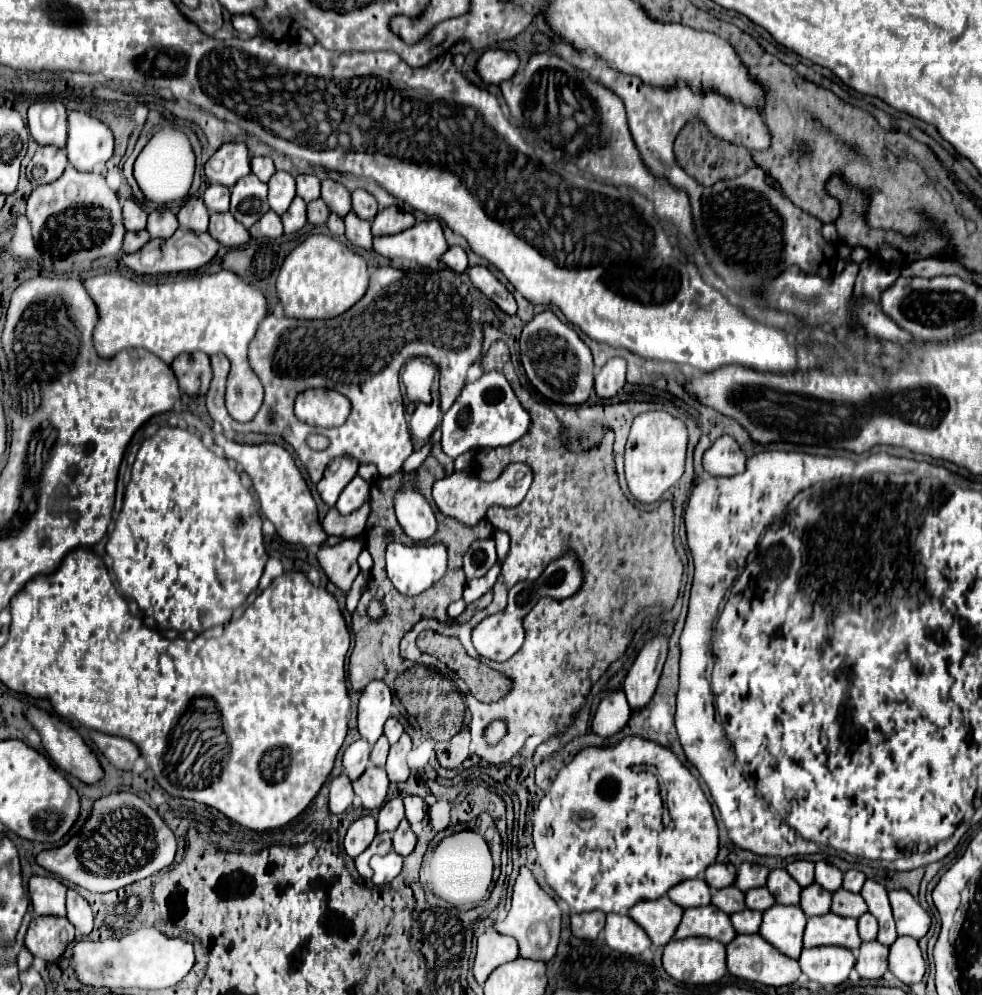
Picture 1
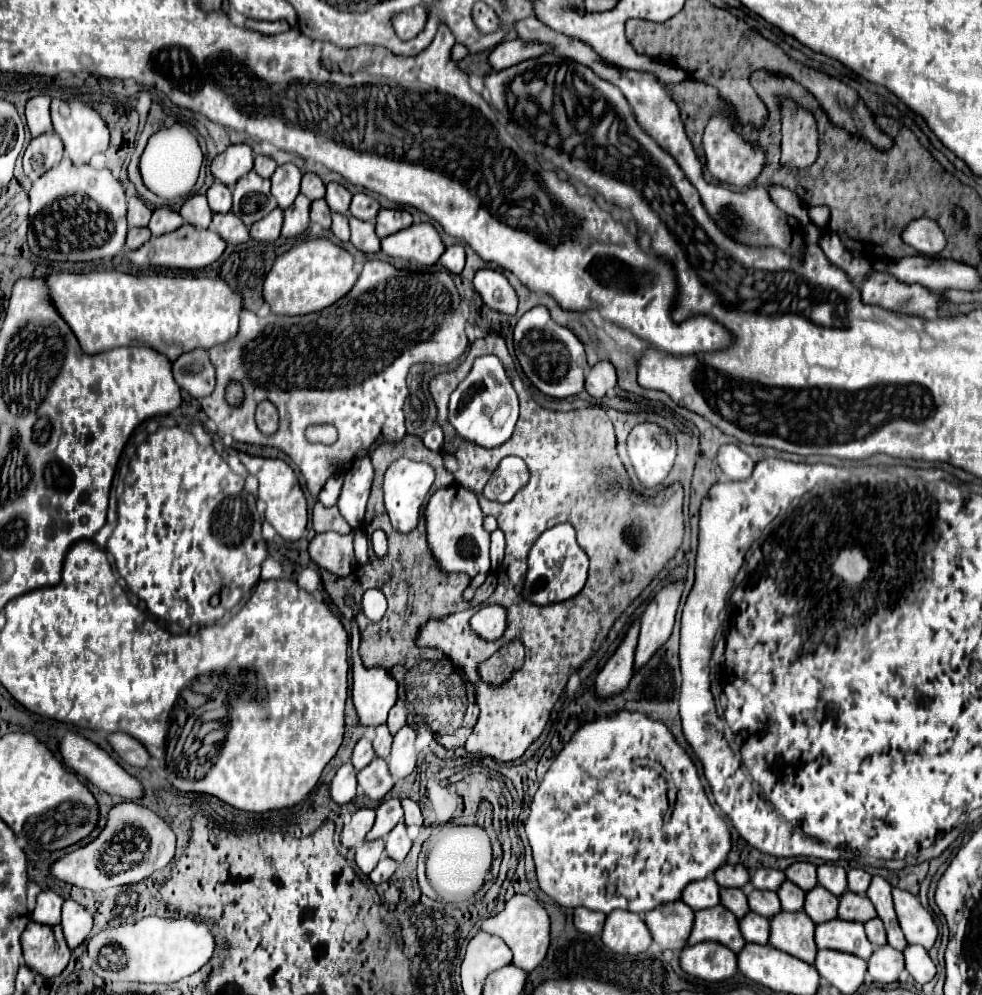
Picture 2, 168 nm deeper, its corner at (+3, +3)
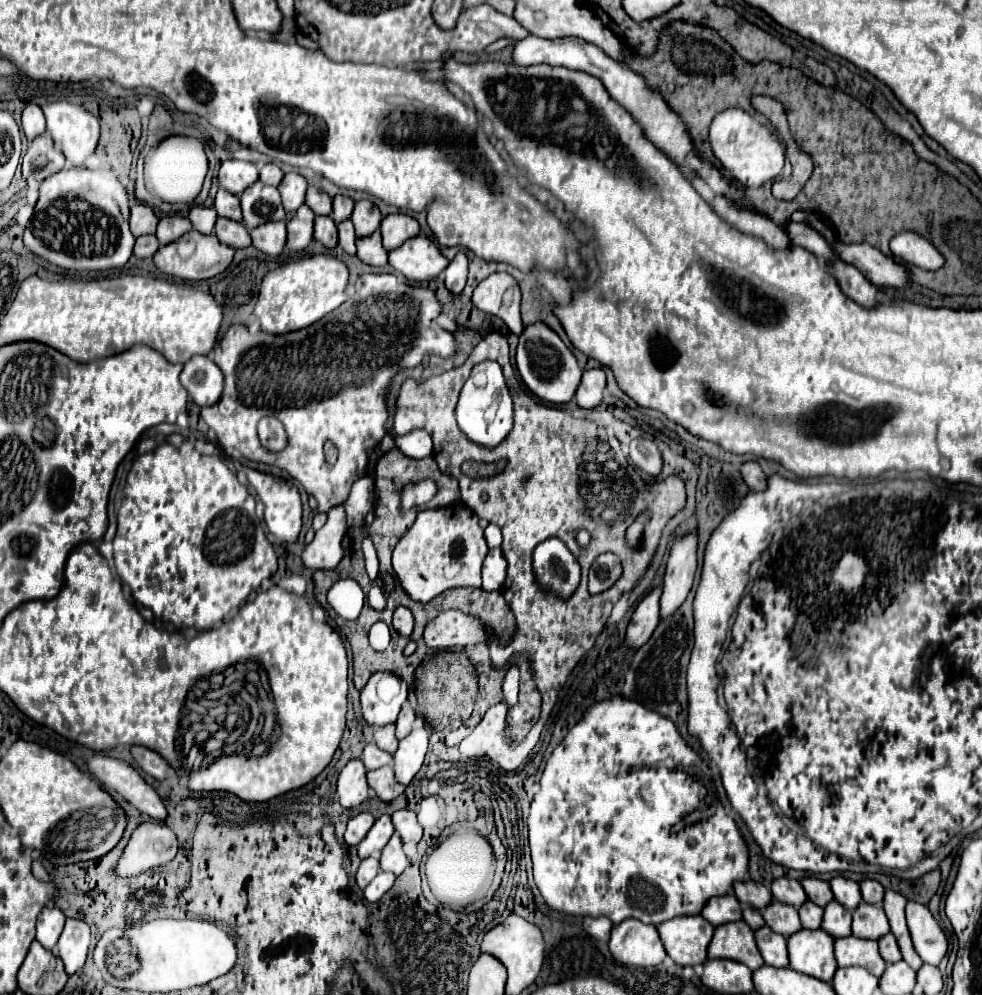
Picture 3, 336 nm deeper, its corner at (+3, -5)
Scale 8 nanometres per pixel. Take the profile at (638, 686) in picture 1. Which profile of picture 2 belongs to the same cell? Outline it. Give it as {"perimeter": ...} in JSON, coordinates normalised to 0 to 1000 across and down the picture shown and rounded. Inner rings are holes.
{"perimeter":[[[698,582],[679,586],[675,592],[669,594],[669,598],[659,608],[653,620],[653,638],[647,656],[647,672],[653,670],[653,666],[659,666],[665,654],[669,654],[681,642],[696,590]]]}

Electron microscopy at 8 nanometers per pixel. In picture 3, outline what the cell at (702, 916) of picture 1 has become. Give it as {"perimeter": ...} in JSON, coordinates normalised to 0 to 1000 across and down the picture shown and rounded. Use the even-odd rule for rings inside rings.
{"perimeter":[[[746,926],[734,932],[728,932],[720,962],[746,964],[761,970],[767,976],[777,970],[777,962],[767,944],[767,934],[759,926]]]}

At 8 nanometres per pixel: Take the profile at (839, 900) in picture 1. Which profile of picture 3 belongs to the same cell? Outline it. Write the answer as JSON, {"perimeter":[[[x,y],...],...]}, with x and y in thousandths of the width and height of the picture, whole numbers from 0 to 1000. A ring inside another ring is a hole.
{"perimeter":[[[877,906],[869,916],[869,940],[877,944],[895,944],[901,938],[905,938],[905,928],[897,910]]]}

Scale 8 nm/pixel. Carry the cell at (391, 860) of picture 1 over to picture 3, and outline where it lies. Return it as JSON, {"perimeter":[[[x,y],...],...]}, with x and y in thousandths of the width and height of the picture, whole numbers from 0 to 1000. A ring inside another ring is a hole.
{"perimeter":[[[392,875],[384,877],[384,881],[372,891],[372,904],[376,908],[386,906],[400,891],[400,887],[402,887],[402,879],[400,877],[392,877]]]}

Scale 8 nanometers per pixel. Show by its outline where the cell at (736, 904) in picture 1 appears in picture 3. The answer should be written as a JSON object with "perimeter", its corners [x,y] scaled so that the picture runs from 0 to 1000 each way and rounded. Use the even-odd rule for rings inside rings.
{"perimeter":[[[759,908],[755,910],[755,914],[757,914],[757,924],[759,924],[759,928],[763,928],[763,932],[771,934],[771,932],[779,930],[779,926],[777,926],[777,922],[775,922],[775,916],[773,916],[773,914],[763,912],[763,910],[759,910]]]}

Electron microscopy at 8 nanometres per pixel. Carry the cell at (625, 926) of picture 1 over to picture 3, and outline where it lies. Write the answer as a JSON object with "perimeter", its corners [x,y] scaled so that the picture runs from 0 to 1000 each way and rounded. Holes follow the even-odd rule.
{"perimeter":[[[636,924],[636,928],[624,930],[620,956],[630,968],[663,972],[677,964],[675,948],[667,930],[657,930],[649,924]]]}

